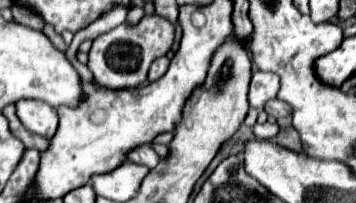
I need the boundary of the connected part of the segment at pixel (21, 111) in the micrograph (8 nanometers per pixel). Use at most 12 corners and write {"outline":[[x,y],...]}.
{"outline":[[21,99],[17,117],[45,139],[57,131],[57,111],[47,103]]}

